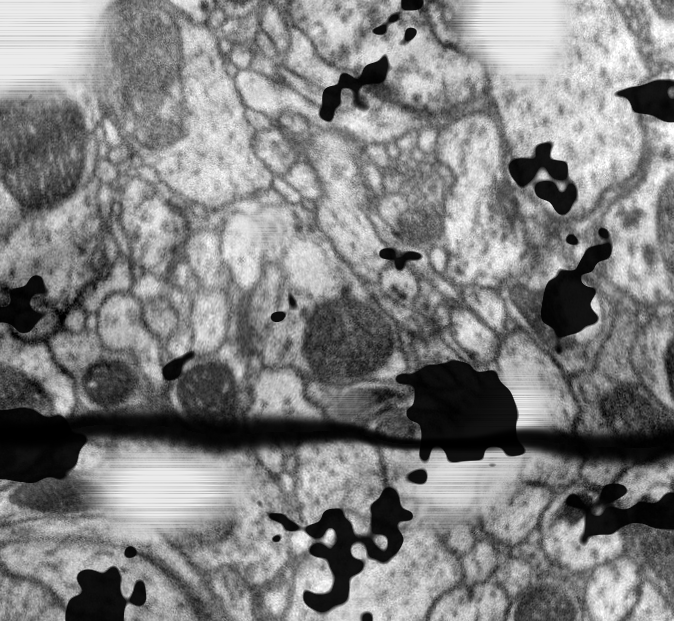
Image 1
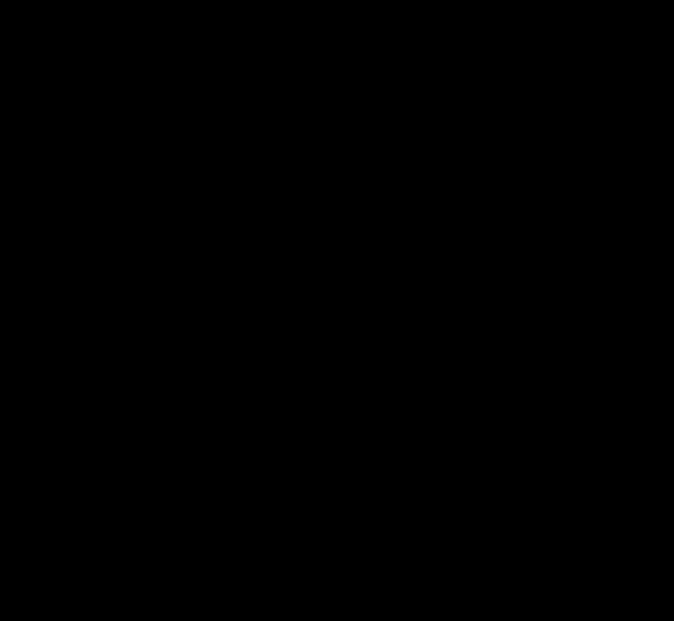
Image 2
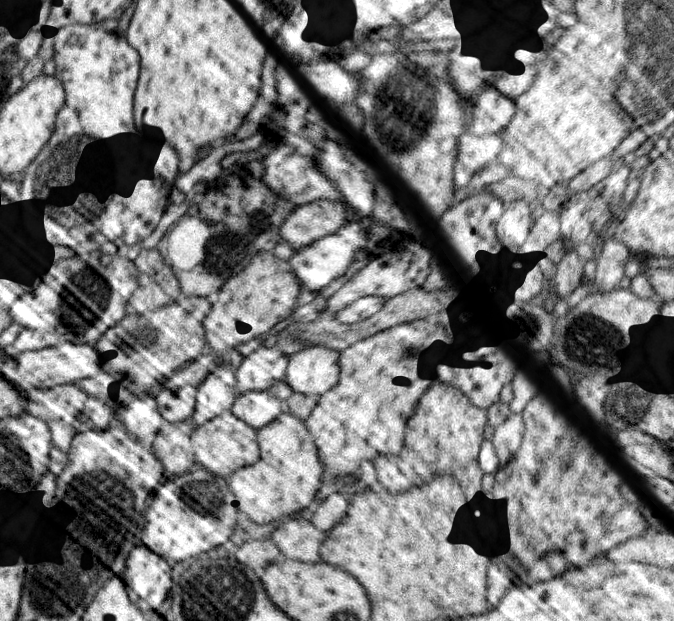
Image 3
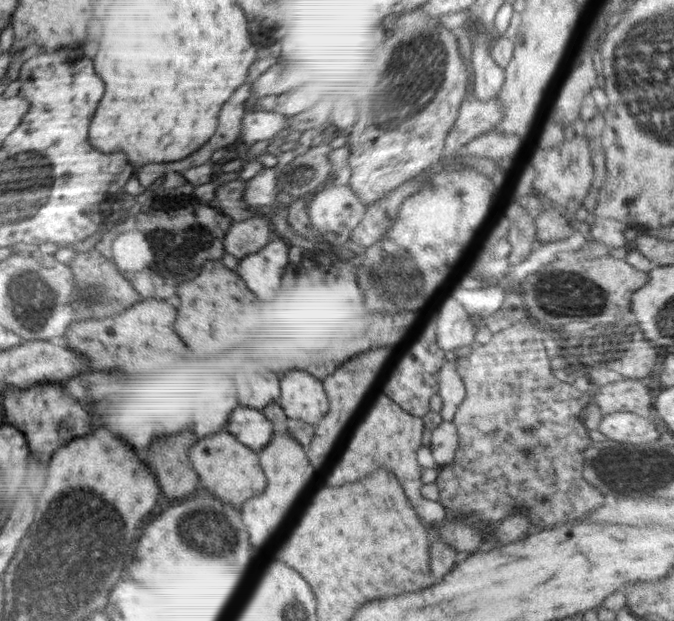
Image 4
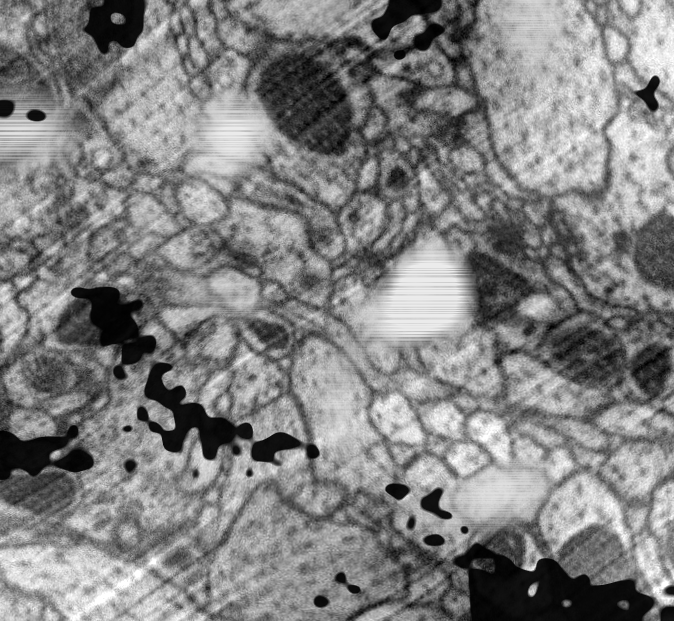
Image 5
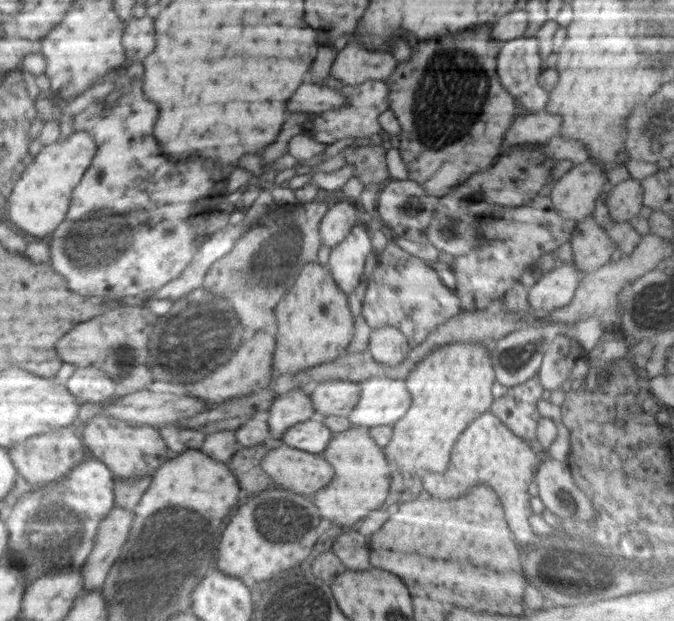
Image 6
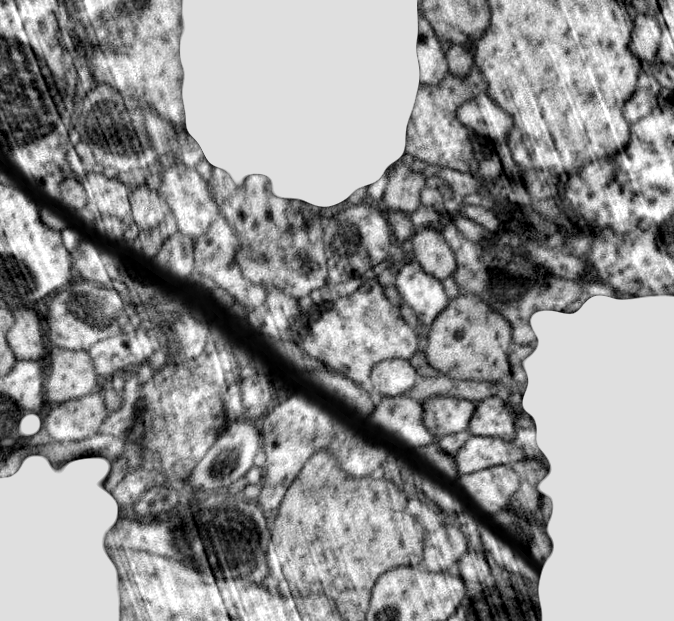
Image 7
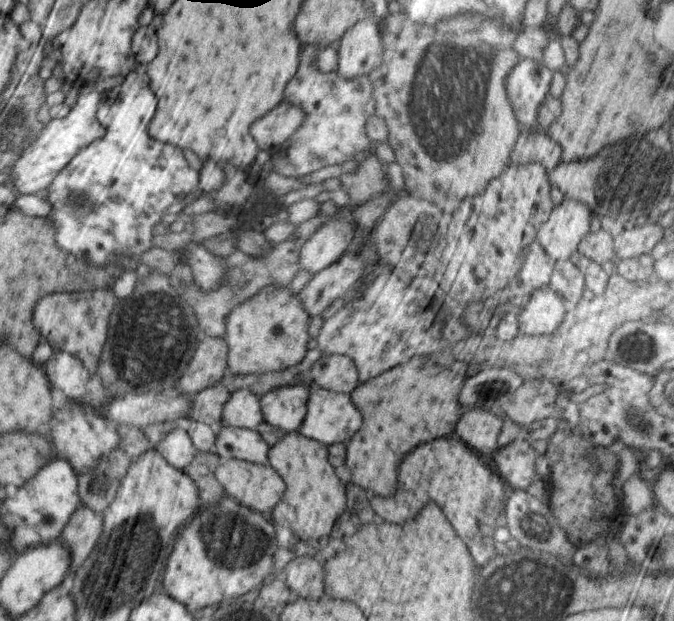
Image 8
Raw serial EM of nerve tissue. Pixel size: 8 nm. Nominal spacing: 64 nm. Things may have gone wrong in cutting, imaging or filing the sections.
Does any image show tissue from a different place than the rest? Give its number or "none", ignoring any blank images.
none

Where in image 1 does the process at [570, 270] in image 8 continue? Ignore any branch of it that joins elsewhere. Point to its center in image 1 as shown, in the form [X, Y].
[208, 322]

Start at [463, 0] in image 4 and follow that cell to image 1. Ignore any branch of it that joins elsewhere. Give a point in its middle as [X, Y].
[300, 58]

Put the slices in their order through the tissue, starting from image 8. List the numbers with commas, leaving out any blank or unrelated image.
8, 7, 6, 5, 4, 3, 1

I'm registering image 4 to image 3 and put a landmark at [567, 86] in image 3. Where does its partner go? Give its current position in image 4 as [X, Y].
[535, 61]

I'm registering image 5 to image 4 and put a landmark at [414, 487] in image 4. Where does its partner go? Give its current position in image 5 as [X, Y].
[228, 509]

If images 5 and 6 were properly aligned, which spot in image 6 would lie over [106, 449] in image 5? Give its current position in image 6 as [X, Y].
[649, 461]

